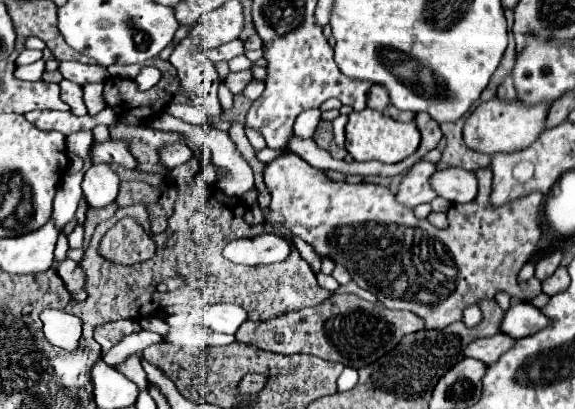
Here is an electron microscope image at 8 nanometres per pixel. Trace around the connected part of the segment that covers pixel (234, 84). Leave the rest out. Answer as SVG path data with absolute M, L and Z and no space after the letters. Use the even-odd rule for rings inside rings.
M244 70L244 72L236 72L236 74L228 74L228 78L224 82L232 94L240 94L250 80L252 80L252 72Z

